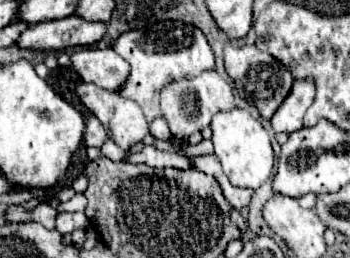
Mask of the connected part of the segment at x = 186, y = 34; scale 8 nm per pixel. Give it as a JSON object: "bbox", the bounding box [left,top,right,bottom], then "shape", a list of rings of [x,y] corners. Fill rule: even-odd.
{"bbox":[112,22,214,122],"shape":[[[172,22],[172,36],[166,34],[146,34],[142,30],[128,30],[118,36],[118,40],[112,46],[118,54],[126,56],[130,64],[130,76],[126,78],[124,86],[120,86],[118,94],[122,98],[138,102],[138,106],[144,110],[144,116],[148,122],[152,122],[156,116],[160,116],[160,106],[158,106],[158,94],[160,88],[184,78],[184,76],[194,76],[204,70],[214,68],[214,54],[204,38],[204,34],[196,26],[188,26],[184,22]]]}

